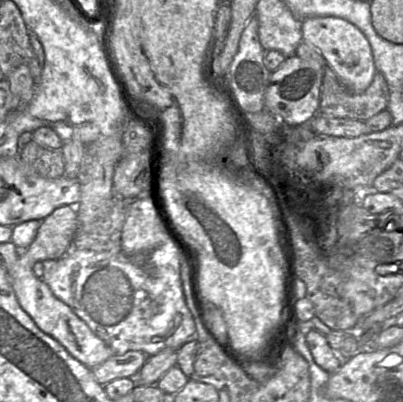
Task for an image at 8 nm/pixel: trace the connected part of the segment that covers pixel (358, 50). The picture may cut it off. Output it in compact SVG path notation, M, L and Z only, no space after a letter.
M334 16L308 17L302 21L302 35L304 42L321 53L347 90L360 94L369 87L376 73L373 54L367 38L355 25Z

